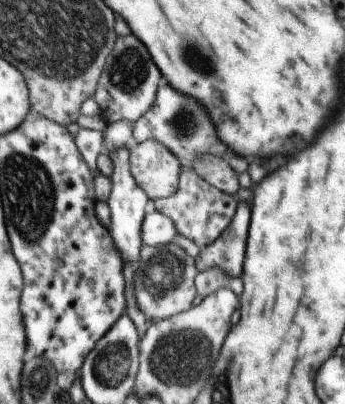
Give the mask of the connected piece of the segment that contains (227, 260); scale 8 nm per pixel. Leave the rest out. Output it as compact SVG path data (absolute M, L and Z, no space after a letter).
M248 203L237 204L235 217L231 225L221 233L211 245L201 248L195 258L198 271L205 268L218 267L227 275L237 277L243 271L243 259L245 259L245 243L247 243L247 227L249 227Z

